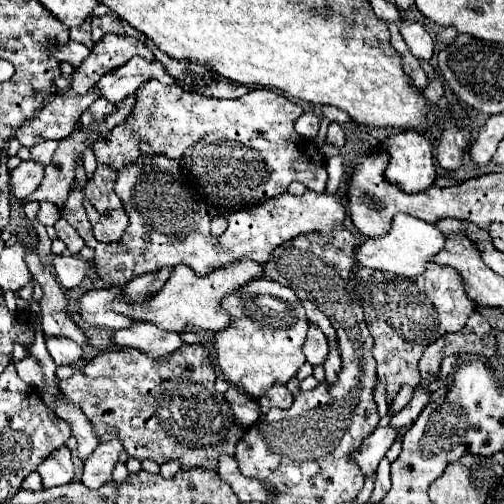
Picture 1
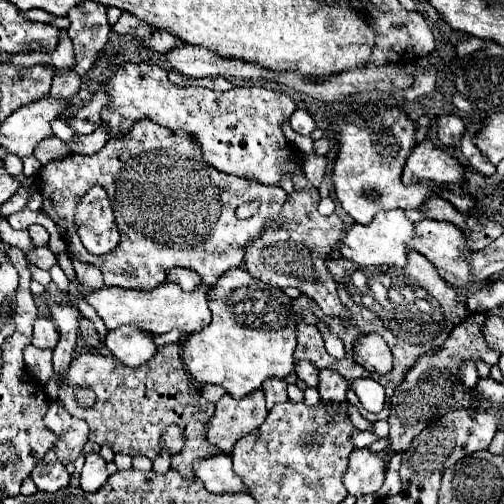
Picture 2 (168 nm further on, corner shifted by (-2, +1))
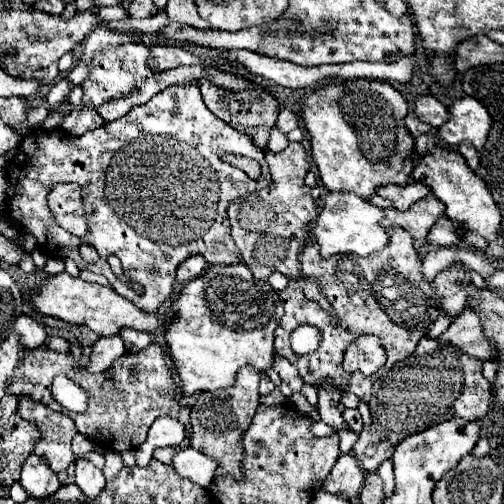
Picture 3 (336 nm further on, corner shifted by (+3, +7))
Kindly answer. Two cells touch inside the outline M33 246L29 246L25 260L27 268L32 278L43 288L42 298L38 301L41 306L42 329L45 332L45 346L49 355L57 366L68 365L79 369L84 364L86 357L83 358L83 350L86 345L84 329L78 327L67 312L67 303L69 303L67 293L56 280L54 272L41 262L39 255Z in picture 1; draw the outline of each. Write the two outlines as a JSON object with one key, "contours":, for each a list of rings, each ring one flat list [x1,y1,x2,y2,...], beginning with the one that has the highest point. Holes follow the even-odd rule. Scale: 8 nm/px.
{"contours":[[[29,246,25,260,32,278,43,288,44,294,38,302,41,306,44,335,67,337,85,347,84,329,78,327,67,312,67,293,56,280,54,272,45,267,37,254,34,247]],[[46,336,45,346,57,366,68,365,79,369,86,360,86,357,83,358,84,347,67,337]]]}

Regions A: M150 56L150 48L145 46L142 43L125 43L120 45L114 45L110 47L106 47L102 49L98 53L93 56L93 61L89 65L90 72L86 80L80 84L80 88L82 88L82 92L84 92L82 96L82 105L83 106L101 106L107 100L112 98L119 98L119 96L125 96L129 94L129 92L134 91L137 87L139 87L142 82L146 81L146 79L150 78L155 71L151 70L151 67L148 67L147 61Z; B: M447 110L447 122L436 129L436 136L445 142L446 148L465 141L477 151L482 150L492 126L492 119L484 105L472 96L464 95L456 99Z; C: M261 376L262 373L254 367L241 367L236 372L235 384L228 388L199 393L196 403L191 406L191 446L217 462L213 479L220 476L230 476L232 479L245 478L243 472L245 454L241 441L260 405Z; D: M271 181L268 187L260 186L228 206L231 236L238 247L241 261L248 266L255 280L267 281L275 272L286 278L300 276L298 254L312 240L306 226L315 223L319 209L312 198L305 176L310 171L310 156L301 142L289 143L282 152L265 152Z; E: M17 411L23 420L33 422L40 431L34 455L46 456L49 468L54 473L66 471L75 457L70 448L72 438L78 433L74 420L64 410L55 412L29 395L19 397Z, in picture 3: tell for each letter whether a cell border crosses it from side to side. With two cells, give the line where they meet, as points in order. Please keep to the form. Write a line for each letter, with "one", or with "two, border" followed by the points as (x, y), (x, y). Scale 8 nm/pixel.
A: one
B: one
C: one
D: one
E: one

